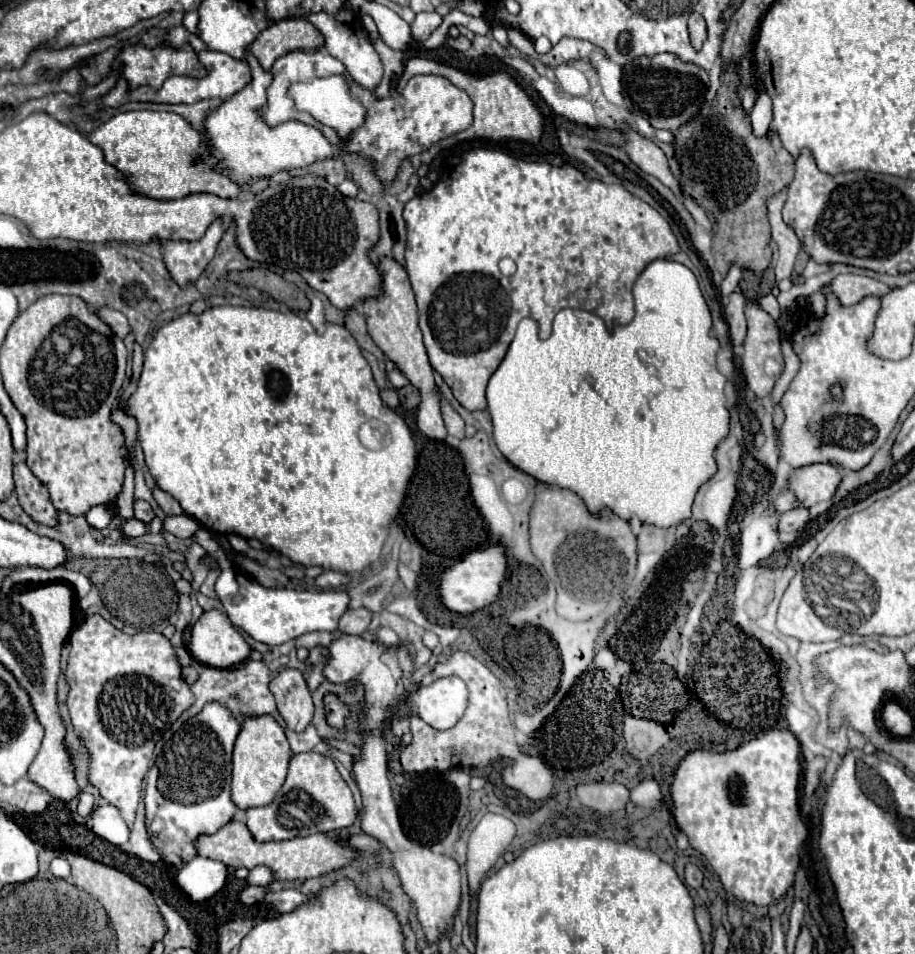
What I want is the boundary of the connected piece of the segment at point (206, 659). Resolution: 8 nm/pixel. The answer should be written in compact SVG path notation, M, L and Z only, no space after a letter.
M207 611L201 615L201 619L193 625L193 635L191 635L191 647L189 647L191 655L203 663L203 665L211 665L211 667L219 667L219 669L229 669L235 667L239 663L245 661L262 659L261 653L249 647L249 643L243 639L243 635L231 625L231 621L227 619L225 613L221 611Z

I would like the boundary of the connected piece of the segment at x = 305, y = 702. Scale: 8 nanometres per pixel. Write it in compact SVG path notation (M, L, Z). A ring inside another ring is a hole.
M283 669L271 683L271 693L275 695L277 709L285 719L287 727L293 731L303 731L313 717L311 691L299 669Z

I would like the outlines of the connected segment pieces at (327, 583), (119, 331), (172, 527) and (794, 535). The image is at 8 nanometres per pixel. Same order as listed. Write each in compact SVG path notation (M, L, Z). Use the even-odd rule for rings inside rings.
M325 571L321 573L317 579L315 579L315 585L319 589L329 589L329 587L339 587L343 583L347 583L349 577L343 575L343 573L335 573L335 571Z
M107 307L97 309L95 313L97 313L97 315L113 329L113 333L119 335L121 339L125 339L125 337L131 333L131 325L129 325L129 321L127 321L127 317L125 317L123 313L111 311L111 309L107 309Z
M181 513L181 515L167 515L163 521L163 529L173 533L175 537L191 537L199 529L199 525L193 517Z
M795 507L781 515L781 519L777 523L777 531L780 538L786 539L783 541L783 549L795 543L808 521L809 511L805 507Z

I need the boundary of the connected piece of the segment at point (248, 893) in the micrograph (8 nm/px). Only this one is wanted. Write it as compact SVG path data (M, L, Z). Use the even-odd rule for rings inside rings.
M251 885L241 893L241 901L245 905L253 905L253 903L261 903L265 899L265 895L269 893L269 887L259 887L259 885Z

